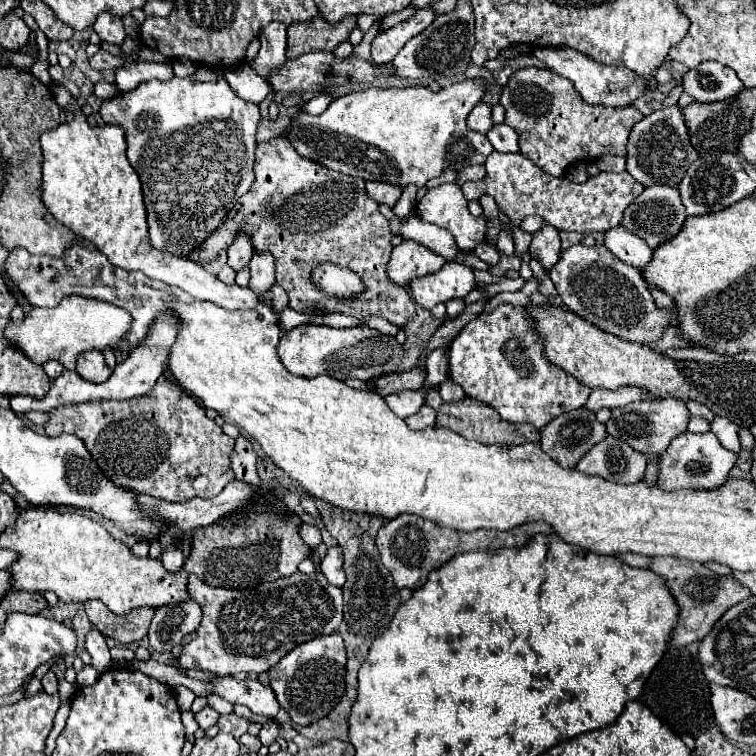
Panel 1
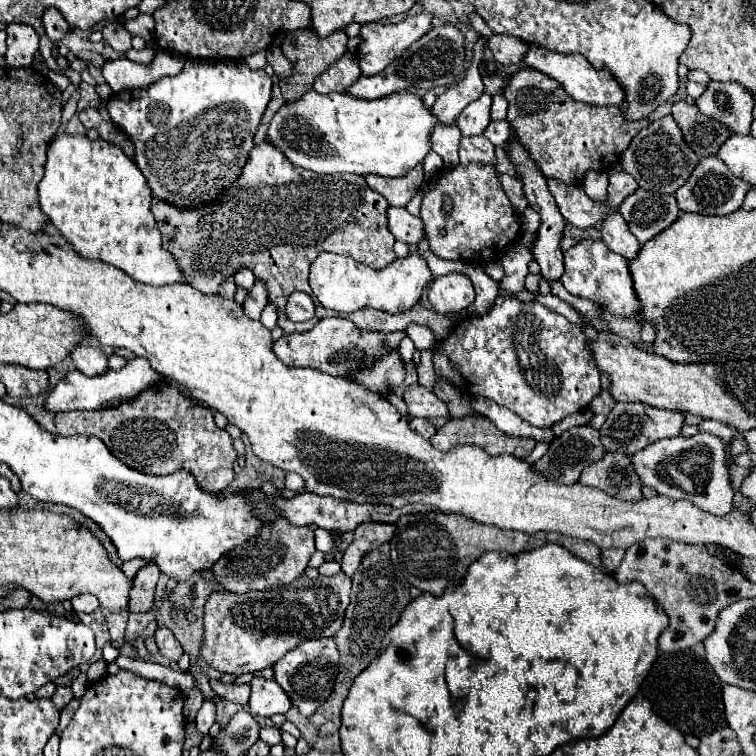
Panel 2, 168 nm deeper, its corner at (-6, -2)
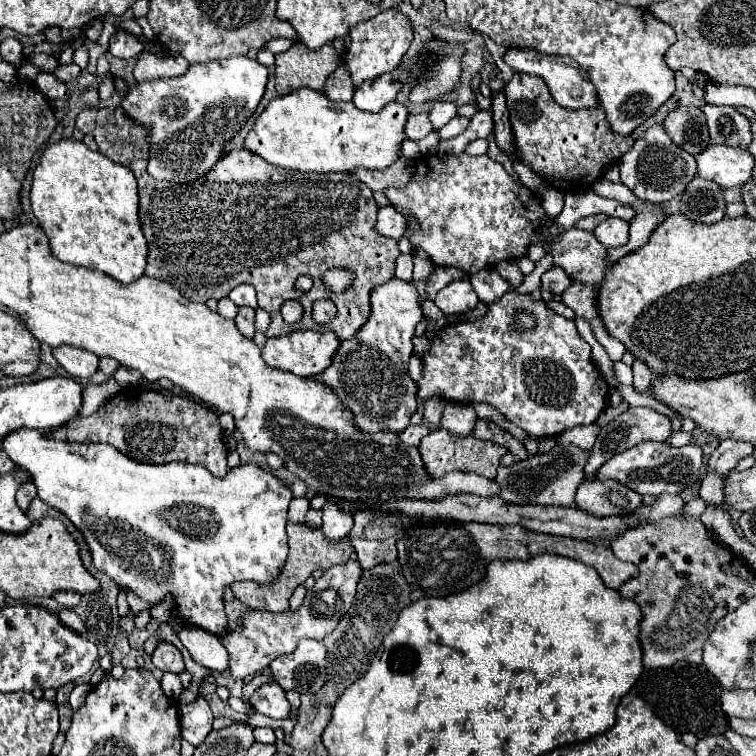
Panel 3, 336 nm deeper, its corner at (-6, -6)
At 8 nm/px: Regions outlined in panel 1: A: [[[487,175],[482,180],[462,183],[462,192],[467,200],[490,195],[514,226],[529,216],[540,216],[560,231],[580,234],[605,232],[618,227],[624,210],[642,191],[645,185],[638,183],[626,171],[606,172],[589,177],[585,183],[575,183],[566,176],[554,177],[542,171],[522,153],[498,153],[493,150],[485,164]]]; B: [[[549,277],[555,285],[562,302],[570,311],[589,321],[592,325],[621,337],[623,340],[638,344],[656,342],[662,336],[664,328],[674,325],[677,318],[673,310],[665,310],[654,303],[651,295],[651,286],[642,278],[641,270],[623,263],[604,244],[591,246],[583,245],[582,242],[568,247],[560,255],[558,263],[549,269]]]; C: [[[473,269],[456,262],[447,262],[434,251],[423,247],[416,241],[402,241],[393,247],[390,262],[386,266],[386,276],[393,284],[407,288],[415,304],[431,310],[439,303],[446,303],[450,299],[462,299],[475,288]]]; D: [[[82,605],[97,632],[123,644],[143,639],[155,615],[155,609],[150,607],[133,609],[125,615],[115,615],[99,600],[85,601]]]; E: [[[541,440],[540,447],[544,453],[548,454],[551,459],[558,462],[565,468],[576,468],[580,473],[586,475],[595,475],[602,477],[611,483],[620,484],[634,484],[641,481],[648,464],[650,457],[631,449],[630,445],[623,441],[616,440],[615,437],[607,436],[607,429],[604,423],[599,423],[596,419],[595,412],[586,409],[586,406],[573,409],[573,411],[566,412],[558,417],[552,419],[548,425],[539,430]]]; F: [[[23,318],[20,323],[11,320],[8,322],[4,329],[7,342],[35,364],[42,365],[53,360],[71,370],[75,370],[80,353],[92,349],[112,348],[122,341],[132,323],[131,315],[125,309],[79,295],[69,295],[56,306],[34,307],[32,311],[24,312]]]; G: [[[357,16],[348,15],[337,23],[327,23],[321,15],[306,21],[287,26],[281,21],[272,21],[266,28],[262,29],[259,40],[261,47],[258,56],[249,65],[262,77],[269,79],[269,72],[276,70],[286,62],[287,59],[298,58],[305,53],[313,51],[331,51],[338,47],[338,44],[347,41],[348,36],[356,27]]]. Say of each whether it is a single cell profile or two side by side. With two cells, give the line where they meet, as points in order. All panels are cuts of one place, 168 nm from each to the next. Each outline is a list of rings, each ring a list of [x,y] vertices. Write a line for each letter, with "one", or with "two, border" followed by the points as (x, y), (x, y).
A: one
B: one
C: two, border (447, 262), (435, 272), (417, 276), (409, 283), (409, 286)
D: one
E: two, border (606, 436), (594, 444), (577, 461), (575, 467)
F: one
G: two, border (287, 26), (285, 48), (285, 56), (287, 58)

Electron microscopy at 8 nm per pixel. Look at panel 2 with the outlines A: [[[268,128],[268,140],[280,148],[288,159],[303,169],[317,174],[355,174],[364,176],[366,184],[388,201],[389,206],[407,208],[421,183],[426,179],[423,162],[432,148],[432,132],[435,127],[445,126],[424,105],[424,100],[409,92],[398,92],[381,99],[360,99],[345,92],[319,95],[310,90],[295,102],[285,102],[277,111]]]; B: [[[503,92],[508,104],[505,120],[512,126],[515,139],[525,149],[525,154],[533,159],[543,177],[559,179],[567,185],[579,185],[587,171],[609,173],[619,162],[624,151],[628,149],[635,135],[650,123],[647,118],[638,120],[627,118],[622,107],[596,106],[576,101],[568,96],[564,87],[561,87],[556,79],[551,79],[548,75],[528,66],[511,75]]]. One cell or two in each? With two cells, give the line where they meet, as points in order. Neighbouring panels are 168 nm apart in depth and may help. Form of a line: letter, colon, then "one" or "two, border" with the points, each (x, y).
A: two, border (422, 164), (420, 163), (402, 177), (385, 177), (378, 174), (368, 174), (365, 177)
B: one

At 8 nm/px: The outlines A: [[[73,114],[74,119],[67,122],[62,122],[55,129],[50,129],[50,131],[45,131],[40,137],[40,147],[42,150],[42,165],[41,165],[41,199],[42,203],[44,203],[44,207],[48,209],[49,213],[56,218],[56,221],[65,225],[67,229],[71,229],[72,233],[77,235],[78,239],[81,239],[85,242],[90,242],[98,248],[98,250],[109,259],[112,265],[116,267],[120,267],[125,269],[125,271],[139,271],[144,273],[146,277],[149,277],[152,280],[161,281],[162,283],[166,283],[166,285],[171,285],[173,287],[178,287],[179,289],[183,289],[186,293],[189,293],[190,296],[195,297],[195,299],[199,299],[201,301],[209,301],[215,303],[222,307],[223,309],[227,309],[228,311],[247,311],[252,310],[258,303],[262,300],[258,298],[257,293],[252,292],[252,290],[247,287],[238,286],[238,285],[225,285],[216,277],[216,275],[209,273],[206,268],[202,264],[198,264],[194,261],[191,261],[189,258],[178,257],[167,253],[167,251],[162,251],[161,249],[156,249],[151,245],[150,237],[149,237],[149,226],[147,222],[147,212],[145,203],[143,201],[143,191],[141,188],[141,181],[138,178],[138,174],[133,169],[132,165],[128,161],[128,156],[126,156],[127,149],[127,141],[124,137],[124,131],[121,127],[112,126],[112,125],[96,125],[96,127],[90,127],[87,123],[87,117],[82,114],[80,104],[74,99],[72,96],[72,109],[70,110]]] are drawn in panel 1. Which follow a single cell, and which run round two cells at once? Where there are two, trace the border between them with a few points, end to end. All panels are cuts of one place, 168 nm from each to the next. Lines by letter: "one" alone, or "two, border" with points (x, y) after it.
A: one

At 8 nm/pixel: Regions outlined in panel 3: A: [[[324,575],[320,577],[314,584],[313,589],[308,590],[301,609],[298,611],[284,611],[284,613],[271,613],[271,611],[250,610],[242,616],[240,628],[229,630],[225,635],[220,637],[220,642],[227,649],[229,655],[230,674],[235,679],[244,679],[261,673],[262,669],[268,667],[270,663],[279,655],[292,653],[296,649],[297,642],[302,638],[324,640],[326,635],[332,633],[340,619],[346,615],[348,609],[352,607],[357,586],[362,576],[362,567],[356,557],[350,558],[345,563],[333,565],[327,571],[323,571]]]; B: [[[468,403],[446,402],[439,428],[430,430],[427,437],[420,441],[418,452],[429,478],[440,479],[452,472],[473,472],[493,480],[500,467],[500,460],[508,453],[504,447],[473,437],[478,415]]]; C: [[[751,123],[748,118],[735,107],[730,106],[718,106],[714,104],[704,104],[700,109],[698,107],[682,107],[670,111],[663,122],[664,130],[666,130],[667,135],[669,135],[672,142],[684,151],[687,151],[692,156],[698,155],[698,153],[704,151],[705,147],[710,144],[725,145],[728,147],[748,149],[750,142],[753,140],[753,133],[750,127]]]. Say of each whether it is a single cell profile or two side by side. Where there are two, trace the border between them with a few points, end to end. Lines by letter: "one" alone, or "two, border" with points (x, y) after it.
A: one
B: two, border (439, 428), (442, 427), (461, 437), (469, 434), (472, 435)
C: two, border (701, 109), (706, 126), (712, 142)

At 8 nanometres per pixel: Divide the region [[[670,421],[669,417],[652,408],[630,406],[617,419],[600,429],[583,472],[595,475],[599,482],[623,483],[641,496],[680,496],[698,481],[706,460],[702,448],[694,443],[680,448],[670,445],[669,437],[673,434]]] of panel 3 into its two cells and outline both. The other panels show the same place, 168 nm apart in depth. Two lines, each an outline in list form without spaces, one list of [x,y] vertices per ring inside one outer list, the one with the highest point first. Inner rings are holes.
[[[629,407],[617,419],[610,421],[606,426],[601,428],[592,450],[589,451],[587,462],[585,463],[583,472],[595,475],[595,471],[604,465],[605,461],[611,459],[617,452],[625,451],[625,449],[634,447],[638,443],[644,441],[664,442],[669,440],[673,434],[670,424],[670,418],[662,413],[648,407]]]
[[[669,440],[664,442],[644,441],[634,447],[617,452],[611,459],[605,461],[600,469],[595,471],[595,478],[599,482],[623,483],[637,494],[658,496],[663,494],[676,494],[688,491],[690,485],[698,481],[700,470],[705,466],[702,448],[694,443],[688,443],[676,448],[670,445]]]

